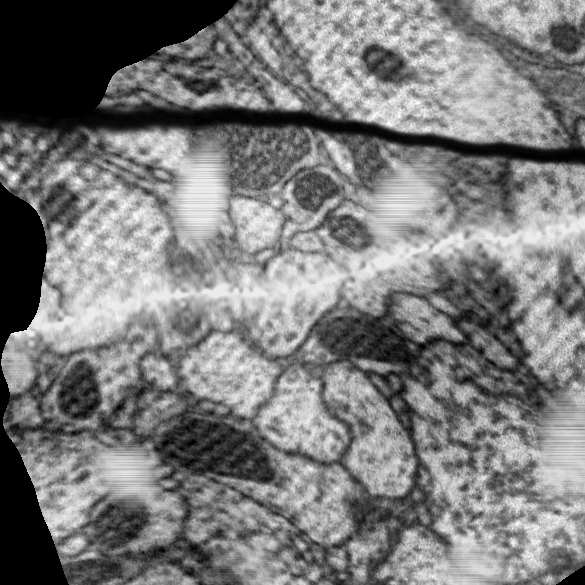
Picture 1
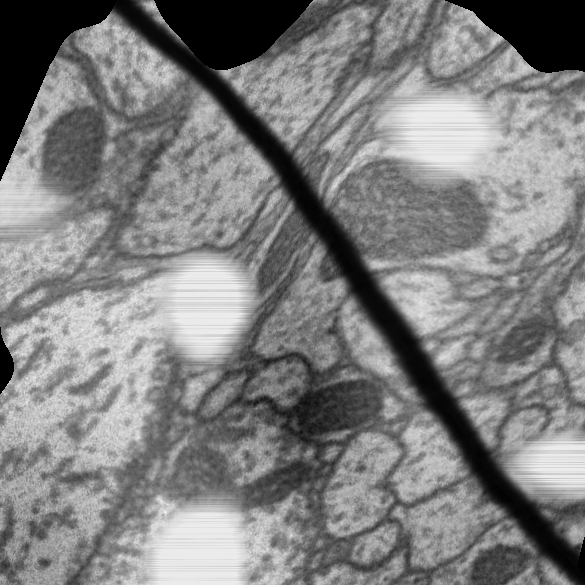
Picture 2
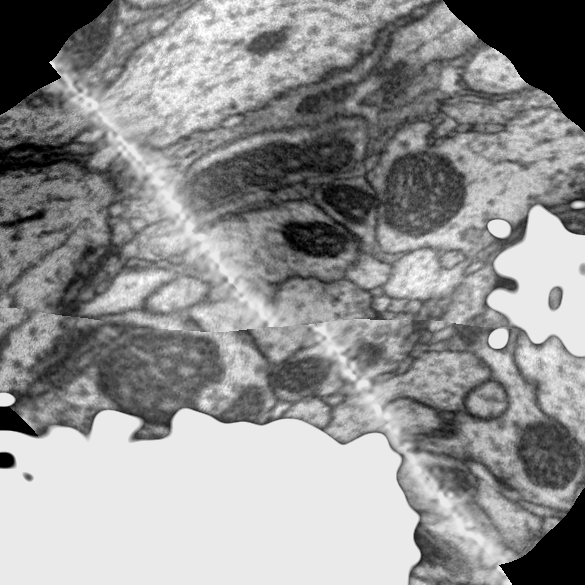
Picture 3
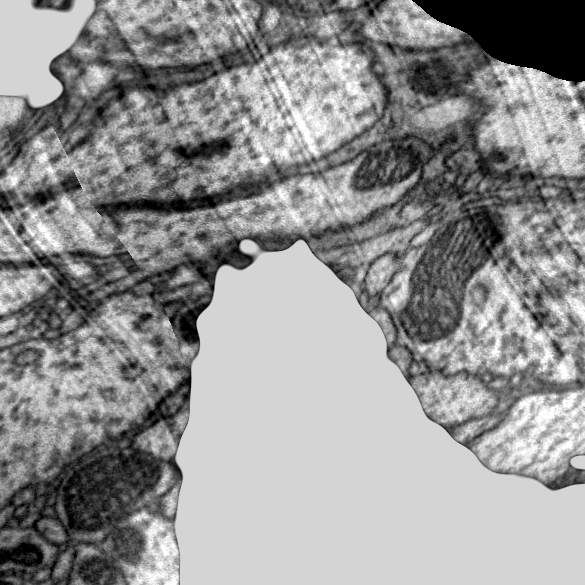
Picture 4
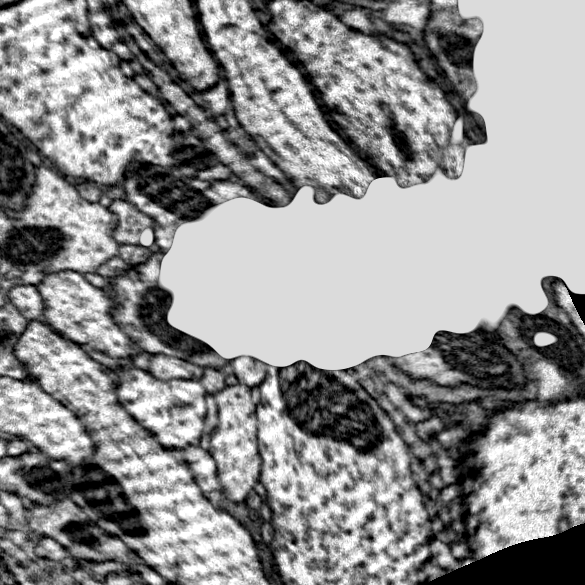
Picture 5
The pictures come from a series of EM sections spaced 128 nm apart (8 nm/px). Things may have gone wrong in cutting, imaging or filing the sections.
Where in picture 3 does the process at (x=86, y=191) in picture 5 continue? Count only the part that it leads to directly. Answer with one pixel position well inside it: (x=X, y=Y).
(x=451, y=259)

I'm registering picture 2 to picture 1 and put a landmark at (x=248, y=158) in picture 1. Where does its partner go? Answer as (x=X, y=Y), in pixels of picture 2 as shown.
(x=392, y=222)

